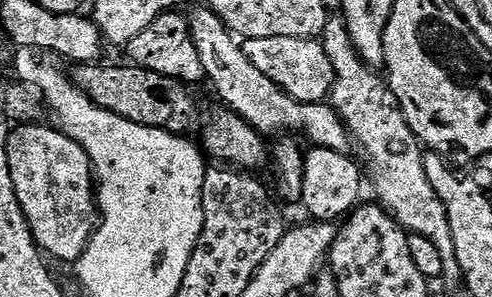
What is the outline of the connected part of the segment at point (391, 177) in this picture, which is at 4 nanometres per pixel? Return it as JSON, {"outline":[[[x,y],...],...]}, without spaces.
{"outline":[[[335,16],[328,21],[327,27],[323,29],[321,41],[325,48],[325,56],[329,56],[335,73],[330,105],[334,106],[339,113],[339,119],[347,125],[352,143],[363,149],[363,154],[371,165],[369,178],[370,181],[371,178],[375,181],[378,205],[382,206],[408,235],[416,234],[429,240],[429,244],[433,244],[433,248],[441,252],[444,279],[458,279],[459,261],[445,204],[441,204],[437,192],[433,192],[433,184],[429,184],[425,176],[424,147],[409,128],[403,111],[399,109],[397,96],[393,96],[386,77],[378,69],[367,66],[365,60],[361,60],[361,56],[353,48],[353,40],[342,17]]]}

